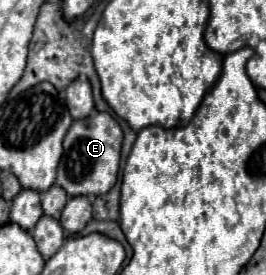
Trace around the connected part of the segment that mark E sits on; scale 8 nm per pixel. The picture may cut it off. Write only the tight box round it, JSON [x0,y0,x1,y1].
[57,112,123,196]

